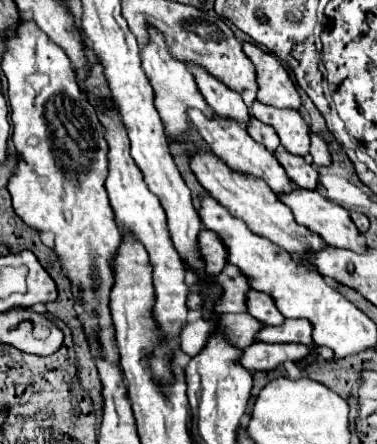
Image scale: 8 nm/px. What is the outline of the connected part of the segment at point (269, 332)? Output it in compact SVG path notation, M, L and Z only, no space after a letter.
M285 320L281 326L265 326L255 334L255 342L269 342L269 344L305 344L311 346L311 324L309 320Z

